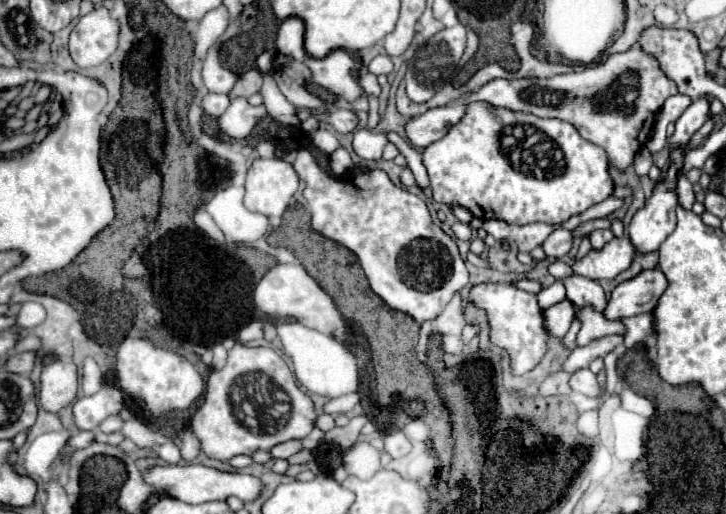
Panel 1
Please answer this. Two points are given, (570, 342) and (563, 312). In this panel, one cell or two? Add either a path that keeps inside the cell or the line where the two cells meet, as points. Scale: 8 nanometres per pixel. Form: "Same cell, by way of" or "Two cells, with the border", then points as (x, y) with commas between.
Two cells, with the border (563, 337), (565, 337), (565, 335), (569, 332), (574, 317), (577, 316)

